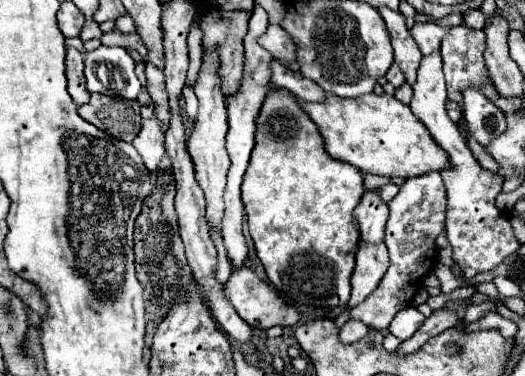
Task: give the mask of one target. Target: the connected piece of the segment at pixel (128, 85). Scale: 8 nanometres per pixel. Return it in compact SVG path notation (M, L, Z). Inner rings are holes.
M100 45L86 55L84 63L88 91L122 99L138 97L142 83L134 73L134 59L126 53L126 49Z

